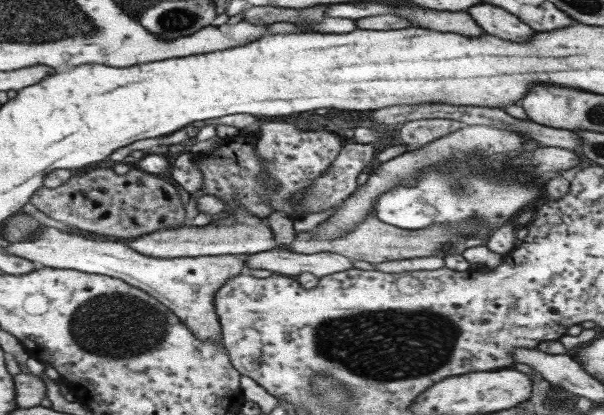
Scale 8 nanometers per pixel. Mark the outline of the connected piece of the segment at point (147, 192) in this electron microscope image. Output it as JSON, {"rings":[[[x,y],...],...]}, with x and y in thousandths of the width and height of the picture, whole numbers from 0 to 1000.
{"rings":[[[157,405],[136,424],[119,424],[94,453],[68,448],[48,489],[81,525],[180,573],[210,576],[273,552],[300,540],[308,518],[293,451],[232,405],[207,419],[194,419],[184,405]]]}

